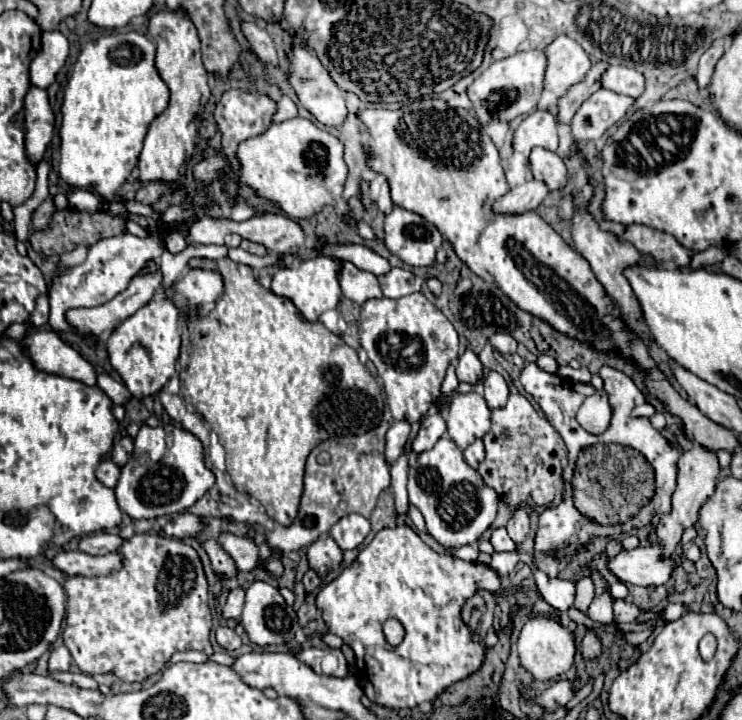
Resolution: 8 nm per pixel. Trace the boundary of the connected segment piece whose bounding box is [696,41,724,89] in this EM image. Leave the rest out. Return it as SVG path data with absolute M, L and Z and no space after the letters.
M714 41L714 45L700 57L700 65L698 65L698 71L696 71L696 83L698 83L700 89L706 89L710 85L710 77L714 73L718 59L722 57L722 53L724 53L722 41Z

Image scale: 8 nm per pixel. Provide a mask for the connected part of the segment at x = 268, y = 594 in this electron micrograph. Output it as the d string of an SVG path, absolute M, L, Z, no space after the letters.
M256 581L248 587L246 591L246 603L244 603L244 613L242 613L242 625L250 637L250 643L254 645L286 645L294 639L296 631L300 629L296 611L286 605L284 597L278 593L278 589L270 583Z

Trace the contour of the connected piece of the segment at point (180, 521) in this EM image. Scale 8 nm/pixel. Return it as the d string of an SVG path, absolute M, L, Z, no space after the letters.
M180 513L176 517L172 517L164 529L162 529L168 537L176 537L176 539L186 539L186 537L196 537L200 533L200 519L192 513Z

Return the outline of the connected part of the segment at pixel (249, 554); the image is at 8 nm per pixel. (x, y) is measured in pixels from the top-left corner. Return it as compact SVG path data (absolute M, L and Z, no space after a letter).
M222 531L216 539L216 543L232 557L234 565L242 573L250 573L258 565L258 549L254 541L248 541L244 537L238 537L234 533Z

